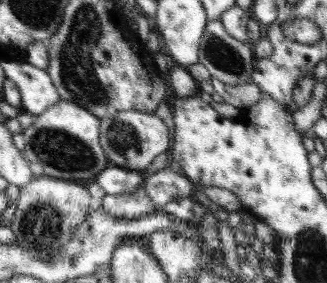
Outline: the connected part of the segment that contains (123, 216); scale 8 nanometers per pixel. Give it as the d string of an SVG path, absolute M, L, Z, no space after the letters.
M143 184L129 193L106 194L97 206L100 210L104 210L110 218L120 218L120 220L140 219L155 213L158 209Z

